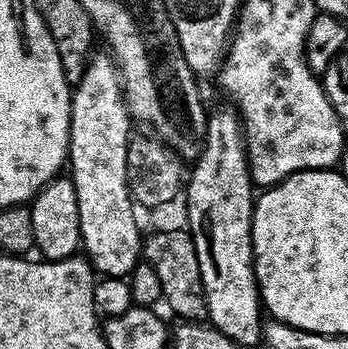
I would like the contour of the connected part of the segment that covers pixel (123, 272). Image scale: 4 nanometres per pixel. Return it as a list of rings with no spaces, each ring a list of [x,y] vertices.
[[[93,55],[80,81],[75,81],[70,114],[68,160],[78,198],[78,222],[83,255],[101,277],[127,277],[142,260],[142,235],[134,222],[132,191],[128,188],[126,154],[133,135],[132,113],[125,103],[120,74],[111,55]]]

